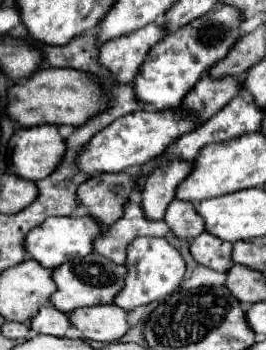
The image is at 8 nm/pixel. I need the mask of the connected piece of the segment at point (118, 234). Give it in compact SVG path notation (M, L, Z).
M135 203L123 205L123 217L107 227L101 237L95 239L93 251L107 257L109 261L121 265L125 259L125 247L135 237L165 237L169 233L167 223L149 221L143 217L141 207Z

